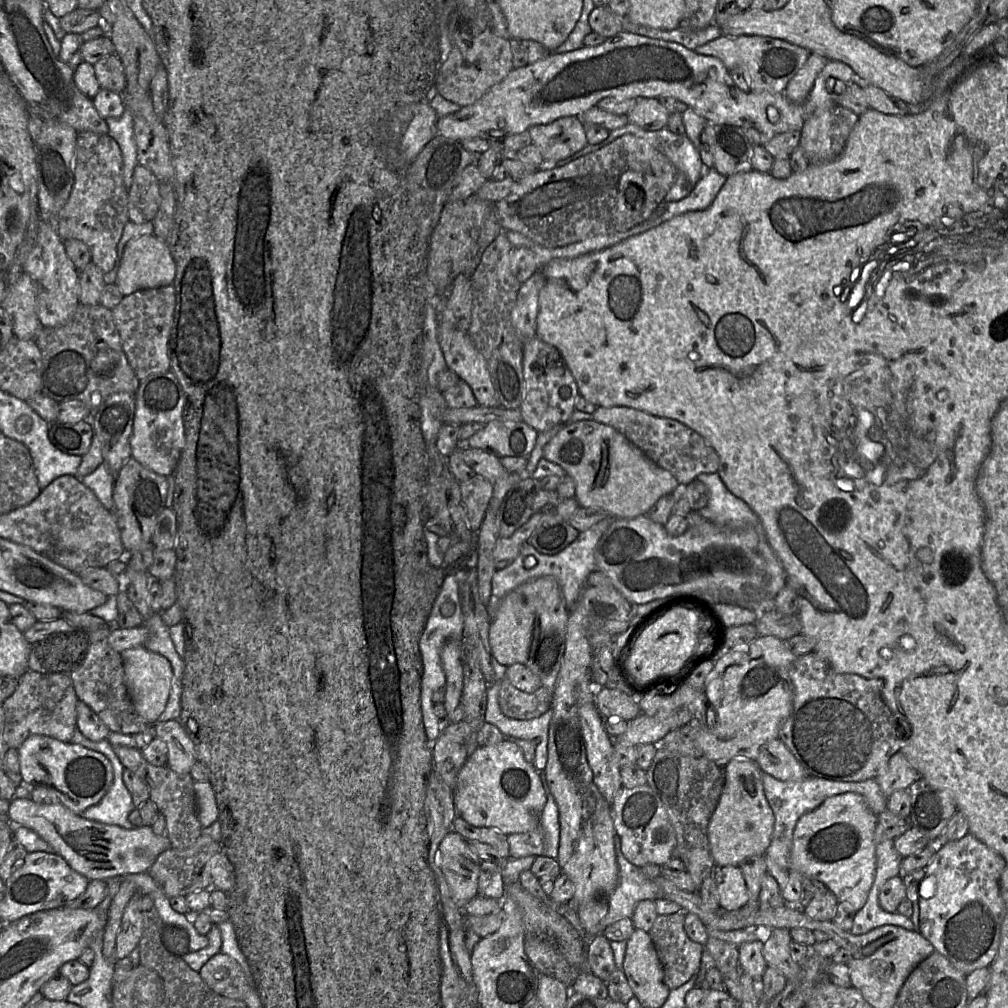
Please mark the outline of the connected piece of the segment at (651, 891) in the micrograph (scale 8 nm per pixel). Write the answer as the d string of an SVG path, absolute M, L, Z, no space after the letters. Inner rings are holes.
M619 836L614 837L614 848L619 869L618 884L607 895L608 912L603 918L603 927L622 918L632 917L637 903L641 900L662 898L657 884L647 879L640 867L630 863L622 853Z

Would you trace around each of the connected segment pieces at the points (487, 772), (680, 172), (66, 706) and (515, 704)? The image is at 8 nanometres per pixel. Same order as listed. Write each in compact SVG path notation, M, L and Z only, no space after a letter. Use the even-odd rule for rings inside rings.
M504 739L494 745L479 746L466 758L457 775L453 801L456 812L469 824L493 828L510 835L529 832L540 824L546 796L537 769L525 760L522 751L515 743Z
M628 123L627 125L624 125L618 129L611 130L608 135L608 138L605 139L604 141L600 142L599 144L588 143L582 150L578 151L577 153L573 154L572 156L564 159L559 163L543 161L541 168L553 168L557 166L562 166L578 157L581 157L583 155L586 155L590 152L593 152L602 148L603 146L611 143L613 140L615 140L616 138L624 134L633 134L637 137L644 139L653 148L655 148L656 150L664 154L670 160L670 162L675 166L677 170L676 178L669 192L665 196L665 199L662 205L667 204L667 202L679 201L685 198L687 195L689 195L689 193L694 188L695 184L701 179L701 177L705 174L705 172L709 170L703 164L698 149L693 145L691 140L686 135L676 135L672 133L667 127L657 131L646 131L641 127L631 123Z
M28 669L18 678L14 693L3 703L4 741L8 748L18 749L31 735L39 734L69 743L76 727L75 693L67 673L38 673Z
M506 677L499 681L498 702L505 716L528 720L551 709L552 694L544 686L532 693L526 693L514 687Z

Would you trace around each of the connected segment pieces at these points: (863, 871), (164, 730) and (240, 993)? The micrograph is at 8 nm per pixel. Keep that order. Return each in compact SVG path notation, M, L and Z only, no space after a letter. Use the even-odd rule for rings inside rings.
M847 792L827 798L812 811L802 815L794 829L789 857L788 882L782 890L787 905L797 905L803 893L802 878L809 877L823 883L832 891L838 902L849 902L858 912L866 903L876 872L876 848L874 842L878 816L867 806L864 798Z
M178 720L154 724L154 734L167 745L167 764L172 771L187 774L196 762L193 742Z
M221 952L203 965L199 975L210 989L227 998L243 1000L248 990L248 981L240 965Z

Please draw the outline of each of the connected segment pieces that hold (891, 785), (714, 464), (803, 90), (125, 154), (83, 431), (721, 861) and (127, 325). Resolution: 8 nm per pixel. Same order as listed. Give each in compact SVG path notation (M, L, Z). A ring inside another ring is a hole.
M902 751L889 760L885 771L875 779L888 798L896 790L905 790L920 778L918 771L909 763Z
M598 406L592 419L619 431L681 484L689 485L700 474L718 471L720 460L712 445L702 435L675 419L654 416L626 406Z
M810 53L805 64L788 82L784 92L786 97L794 103L803 103L807 99L817 75L828 60L820 54Z
M126 107L120 117L108 117L105 121L109 129L107 134L118 143L121 150L123 159L122 178L128 190L132 182L133 171L138 165L132 114Z
M89 420L75 424L53 422L48 428L48 439L51 444L68 455L83 456L90 446L93 435Z
M735 757L723 769L725 781L708 826L708 840L716 867L739 867L747 857L765 856L771 841L775 816L764 793L763 771L756 761Z
M170 284L133 292L124 296L111 310L122 349L139 381L151 374L170 371L168 341L173 325L175 304L175 289Z

